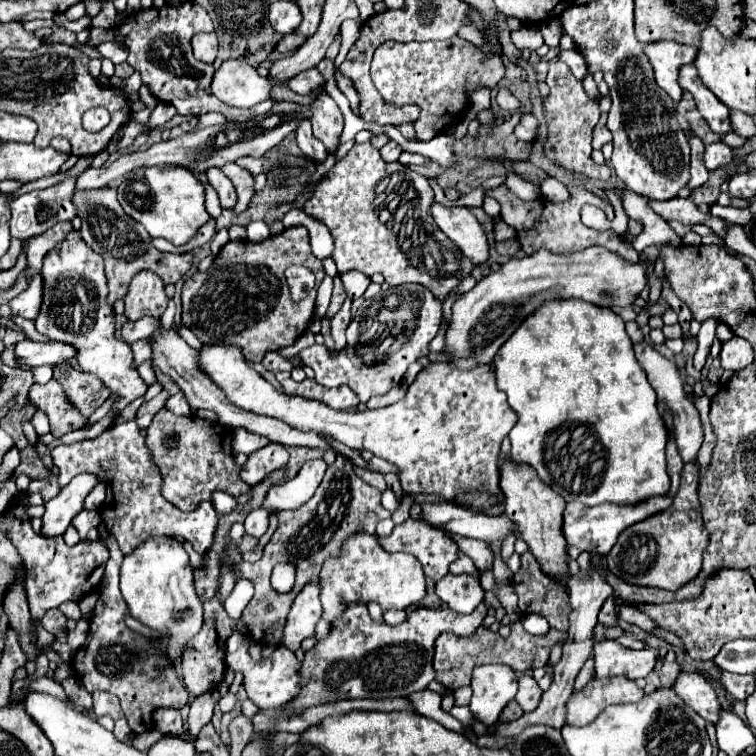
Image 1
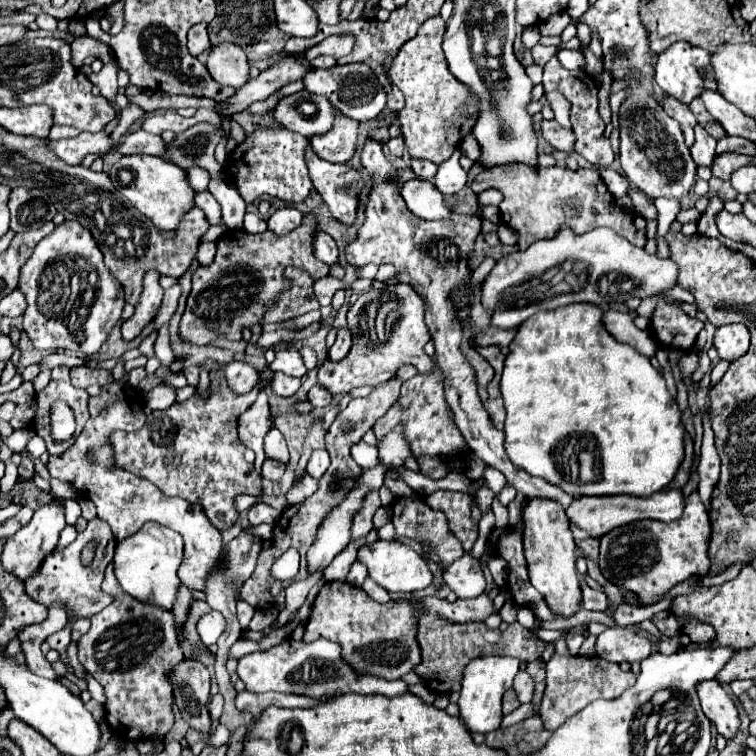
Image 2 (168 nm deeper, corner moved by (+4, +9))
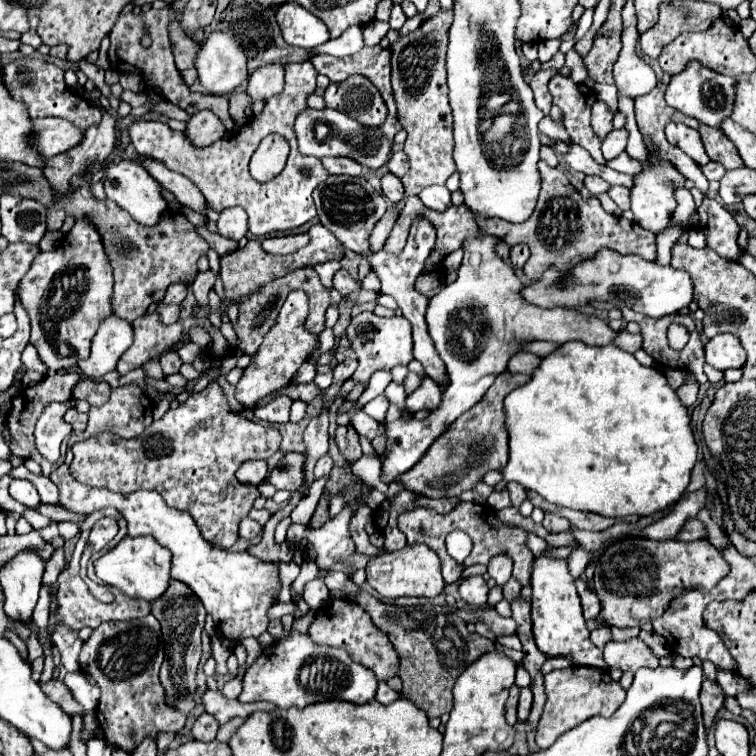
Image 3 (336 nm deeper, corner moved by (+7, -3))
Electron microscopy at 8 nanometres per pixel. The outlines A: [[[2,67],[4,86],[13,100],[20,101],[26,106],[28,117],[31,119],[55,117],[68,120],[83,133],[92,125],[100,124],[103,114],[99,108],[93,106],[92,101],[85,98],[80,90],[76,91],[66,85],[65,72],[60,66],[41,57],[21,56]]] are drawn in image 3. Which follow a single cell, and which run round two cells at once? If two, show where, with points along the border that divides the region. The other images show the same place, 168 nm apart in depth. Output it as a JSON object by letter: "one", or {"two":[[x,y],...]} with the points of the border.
{"A":"one"}

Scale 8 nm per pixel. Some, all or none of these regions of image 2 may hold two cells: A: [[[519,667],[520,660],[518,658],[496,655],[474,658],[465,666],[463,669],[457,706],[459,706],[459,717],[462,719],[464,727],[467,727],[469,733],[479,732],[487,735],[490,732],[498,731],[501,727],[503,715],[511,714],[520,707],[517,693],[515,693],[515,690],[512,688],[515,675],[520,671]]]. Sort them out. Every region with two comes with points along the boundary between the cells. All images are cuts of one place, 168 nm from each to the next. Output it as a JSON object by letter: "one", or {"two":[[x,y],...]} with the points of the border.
{"A":{"two":[[511,688],[501,698],[501,710],[504,713]]}}

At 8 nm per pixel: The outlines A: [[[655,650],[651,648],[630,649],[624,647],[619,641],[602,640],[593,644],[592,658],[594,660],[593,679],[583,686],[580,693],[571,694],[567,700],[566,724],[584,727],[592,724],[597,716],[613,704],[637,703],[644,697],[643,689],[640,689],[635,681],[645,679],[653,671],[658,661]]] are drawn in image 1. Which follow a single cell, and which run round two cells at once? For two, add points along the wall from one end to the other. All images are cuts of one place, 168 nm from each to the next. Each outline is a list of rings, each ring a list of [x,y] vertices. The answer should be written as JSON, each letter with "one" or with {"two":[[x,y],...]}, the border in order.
{"A":{"two":[[593,676],[621,675],[634,681]]}}

